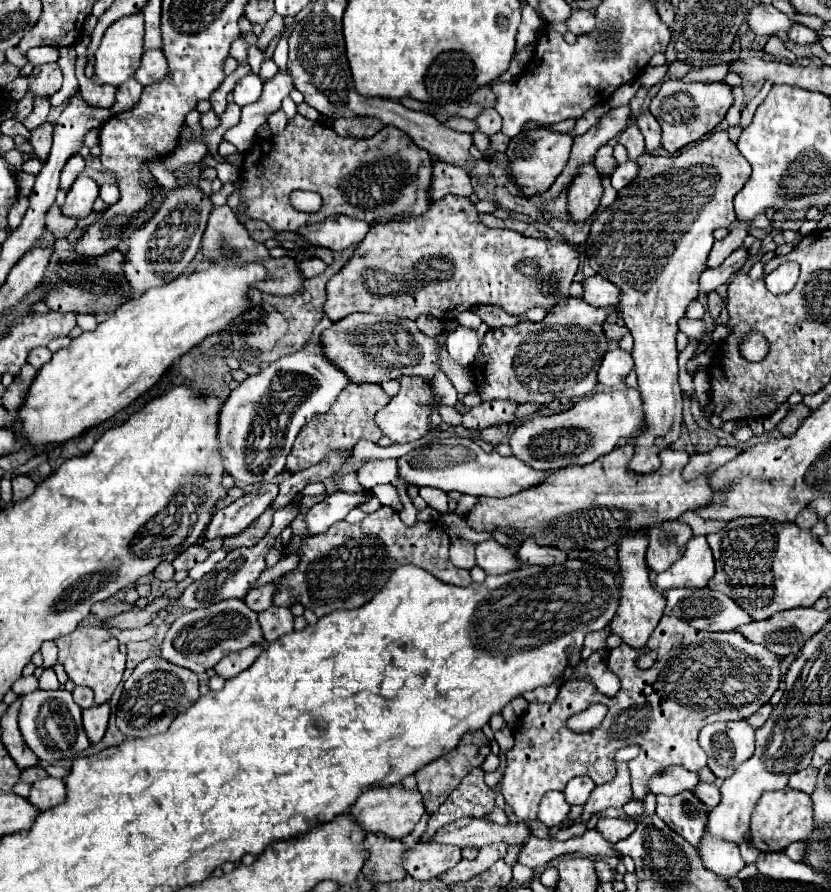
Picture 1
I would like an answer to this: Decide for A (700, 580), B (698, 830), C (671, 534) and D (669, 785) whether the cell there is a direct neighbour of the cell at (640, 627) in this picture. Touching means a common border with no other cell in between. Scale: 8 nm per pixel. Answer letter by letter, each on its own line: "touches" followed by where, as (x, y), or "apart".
A: touches (657, 590)
B: apart
C: touches (646, 549)
D: apart

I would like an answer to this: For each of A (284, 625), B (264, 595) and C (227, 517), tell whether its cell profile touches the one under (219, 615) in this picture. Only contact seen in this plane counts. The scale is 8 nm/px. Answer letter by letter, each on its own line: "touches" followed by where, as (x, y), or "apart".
A: touches (260, 628)
B: touches (249, 607)
C: apart

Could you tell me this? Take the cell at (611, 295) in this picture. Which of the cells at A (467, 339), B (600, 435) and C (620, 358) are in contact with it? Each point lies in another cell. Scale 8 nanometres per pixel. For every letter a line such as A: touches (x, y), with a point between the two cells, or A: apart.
A: apart
B: apart
C: apart

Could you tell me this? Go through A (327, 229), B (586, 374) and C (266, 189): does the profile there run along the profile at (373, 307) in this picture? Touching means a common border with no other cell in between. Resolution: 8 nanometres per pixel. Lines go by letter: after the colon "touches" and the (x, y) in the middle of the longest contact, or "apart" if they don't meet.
A: touches (365, 235)
B: touches (559, 303)
C: touches (404, 218)

